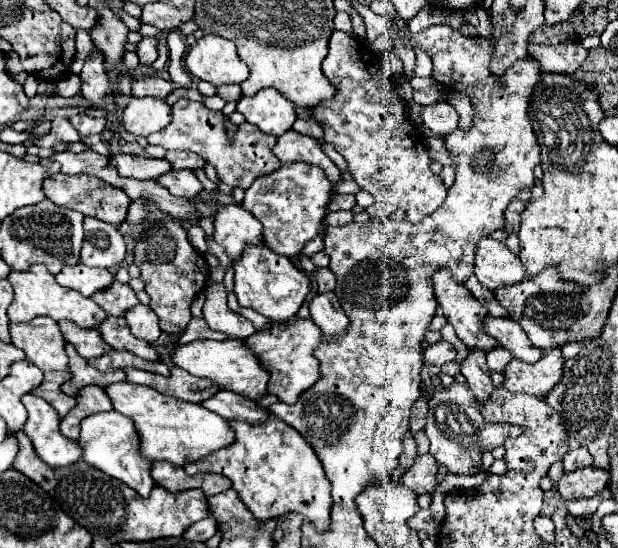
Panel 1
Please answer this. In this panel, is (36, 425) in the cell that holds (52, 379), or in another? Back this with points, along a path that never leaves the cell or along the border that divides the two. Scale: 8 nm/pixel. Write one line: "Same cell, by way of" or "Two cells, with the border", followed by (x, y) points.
Two cells, with the border (32, 393), (33, 395), (38, 395), (39, 397), (46, 399), (57, 410), (57, 413), (59, 413), (59, 415), (62, 418)

